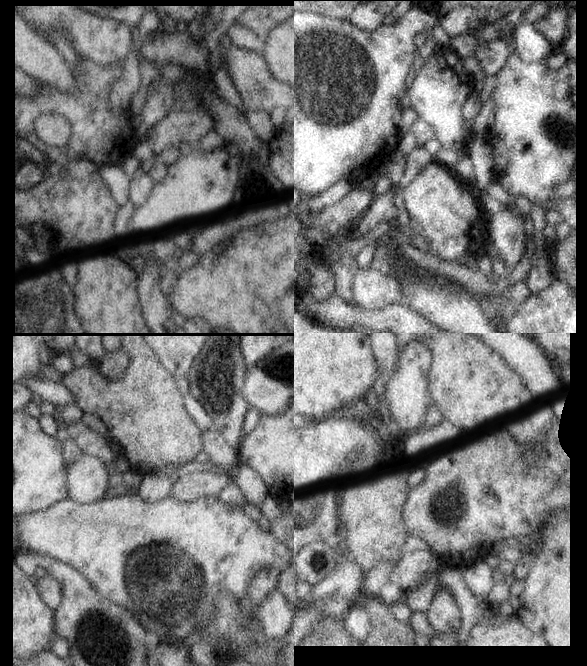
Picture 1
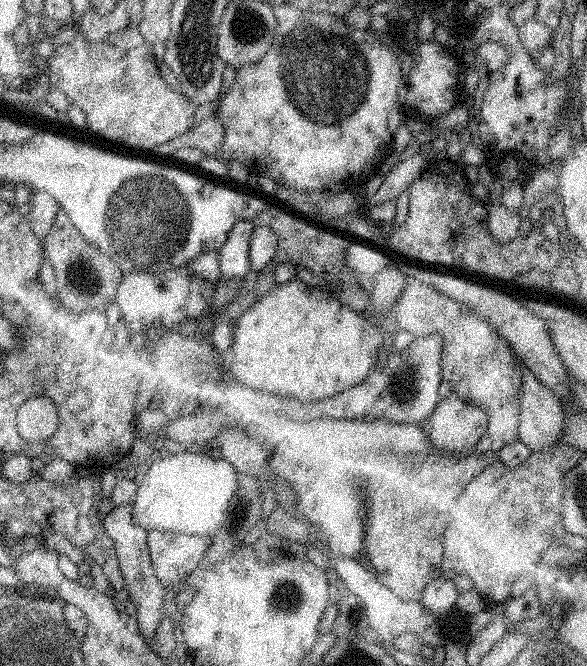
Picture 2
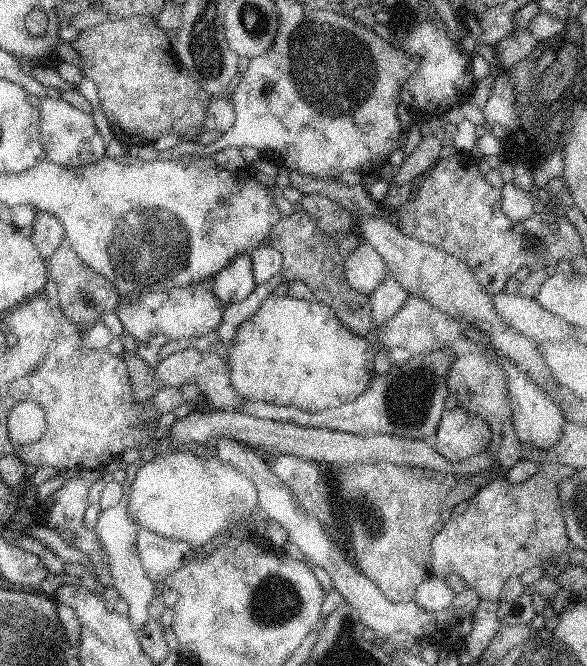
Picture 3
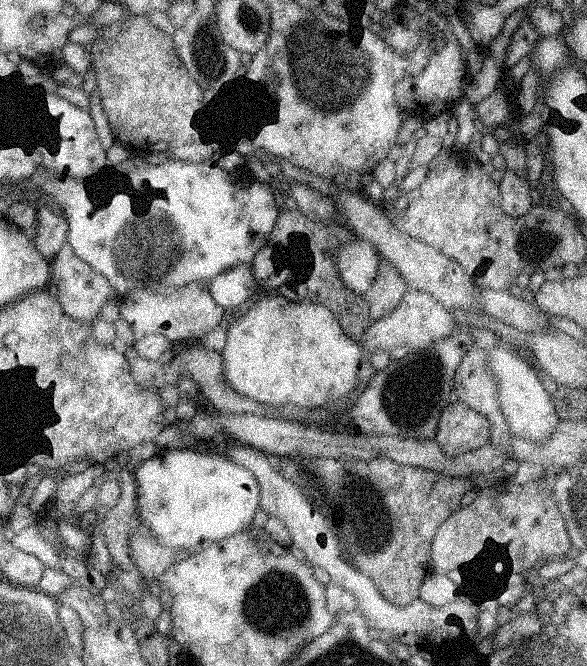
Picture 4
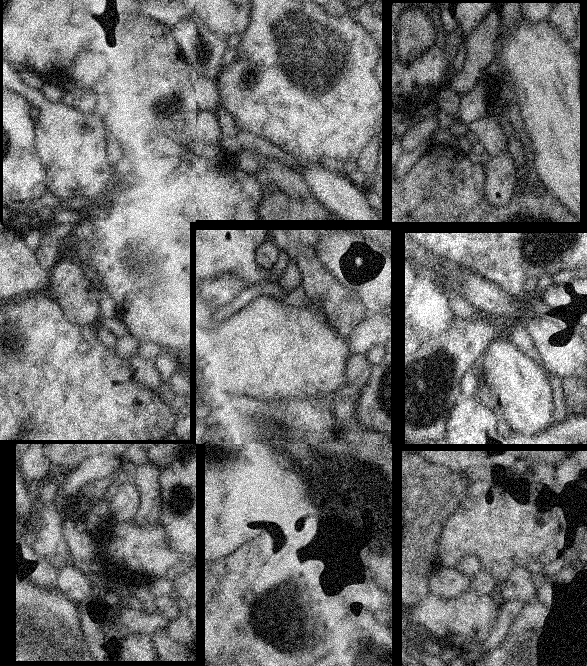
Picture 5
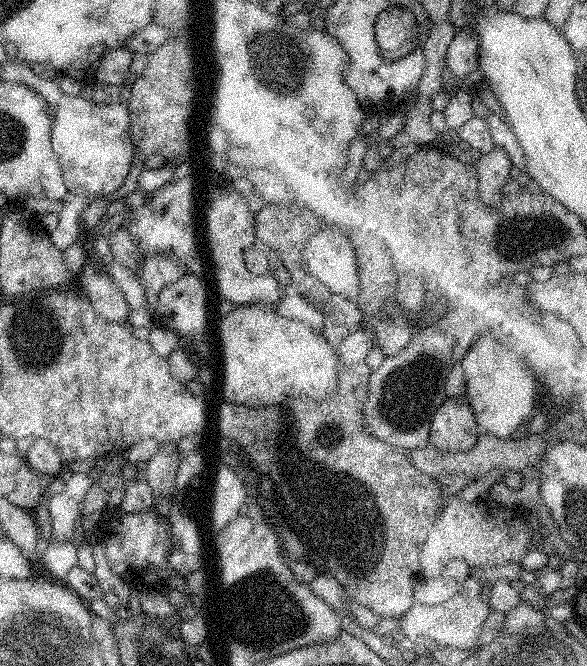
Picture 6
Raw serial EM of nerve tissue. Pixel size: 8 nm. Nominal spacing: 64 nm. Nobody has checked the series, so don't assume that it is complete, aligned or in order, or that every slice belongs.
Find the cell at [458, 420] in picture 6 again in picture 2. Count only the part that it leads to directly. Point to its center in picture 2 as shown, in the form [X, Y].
[454, 427]

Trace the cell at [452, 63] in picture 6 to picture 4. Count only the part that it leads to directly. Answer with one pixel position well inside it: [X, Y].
[482, 85]

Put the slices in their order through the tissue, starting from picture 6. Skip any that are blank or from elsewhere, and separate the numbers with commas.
6, 5, 4, 3, 2, 1

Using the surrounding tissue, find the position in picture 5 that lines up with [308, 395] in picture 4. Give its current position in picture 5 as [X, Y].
[304, 392]

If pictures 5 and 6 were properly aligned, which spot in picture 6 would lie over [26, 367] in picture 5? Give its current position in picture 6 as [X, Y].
[53, 365]

